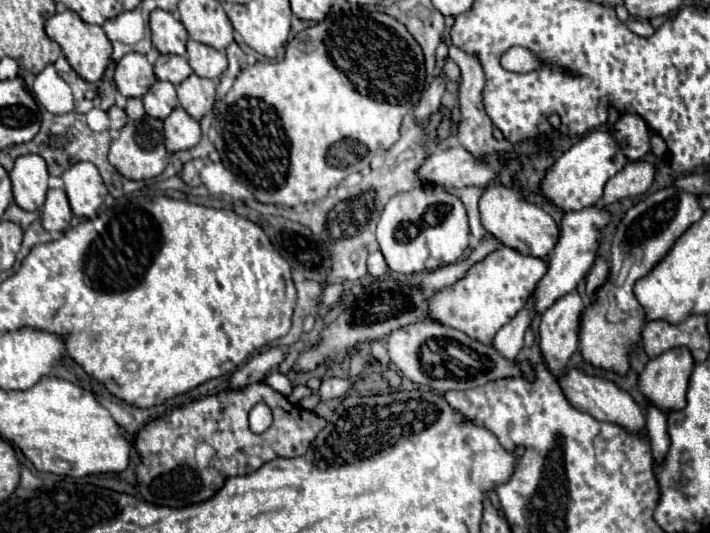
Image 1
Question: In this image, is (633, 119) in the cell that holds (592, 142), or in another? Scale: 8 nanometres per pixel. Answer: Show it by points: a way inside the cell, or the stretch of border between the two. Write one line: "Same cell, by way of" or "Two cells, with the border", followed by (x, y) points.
Two cells, with the border (612, 128), (615, 130), (617, 141), (621, 144), (621, 147), (623, 148), (625, 155), (629, 158), (629, 161)

